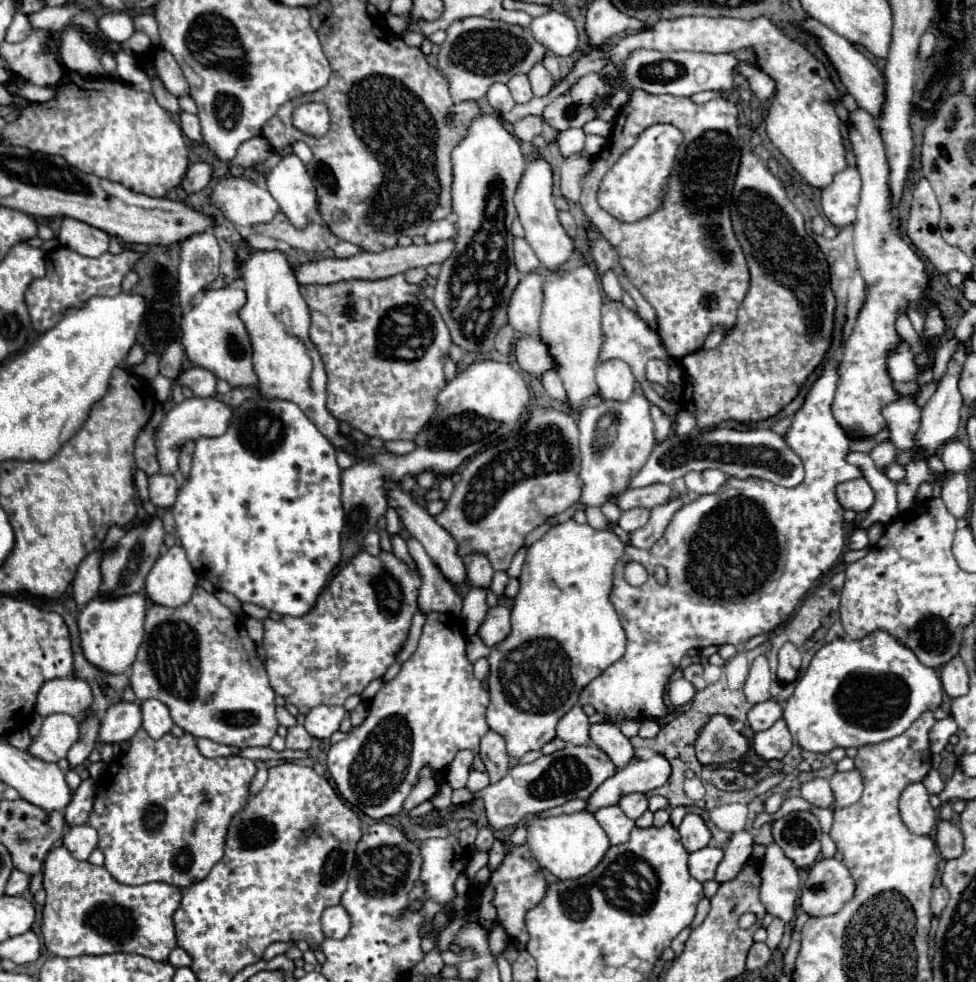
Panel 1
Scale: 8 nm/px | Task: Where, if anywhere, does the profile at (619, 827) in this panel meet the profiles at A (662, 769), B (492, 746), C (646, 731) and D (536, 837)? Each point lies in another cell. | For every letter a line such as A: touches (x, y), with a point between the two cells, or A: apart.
A: touches (603, 807)
B: apart
C: apart
D: touches (602, 828)

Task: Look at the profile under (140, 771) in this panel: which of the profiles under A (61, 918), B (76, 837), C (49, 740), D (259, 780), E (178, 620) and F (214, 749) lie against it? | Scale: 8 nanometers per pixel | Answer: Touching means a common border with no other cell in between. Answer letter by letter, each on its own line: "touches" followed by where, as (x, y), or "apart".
A: touches (139, 884)
B: touches (95, 831)
C: apart
D: touches (253, 777)
E: touches (192, 734)
F: touches (212, 757)

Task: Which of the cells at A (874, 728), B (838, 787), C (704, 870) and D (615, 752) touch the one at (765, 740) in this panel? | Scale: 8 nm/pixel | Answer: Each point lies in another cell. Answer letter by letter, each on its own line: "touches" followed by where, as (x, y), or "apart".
A: touches (789, 730)
B: apart
C: apart
D: apart

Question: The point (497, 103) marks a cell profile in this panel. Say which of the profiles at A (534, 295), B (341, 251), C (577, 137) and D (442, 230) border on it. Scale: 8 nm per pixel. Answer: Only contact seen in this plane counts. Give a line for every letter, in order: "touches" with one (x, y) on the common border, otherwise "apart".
A: apart
B: apart
C: apart
D: apart

